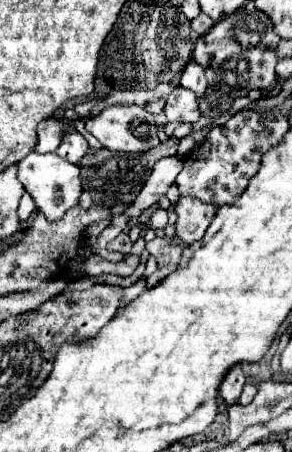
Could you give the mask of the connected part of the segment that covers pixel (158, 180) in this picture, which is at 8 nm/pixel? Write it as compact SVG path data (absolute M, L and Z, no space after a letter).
M165 157L165 159L157 161L149 179L145 181L141 193L127 209L127 215L125 215L127 221L137 219L145 209L149 209L153 203L157 203L157 199L161 195L165 195L167 189L175 183L175 177L179 175L181 169L183 169L183 159L179 159L179 157Z

